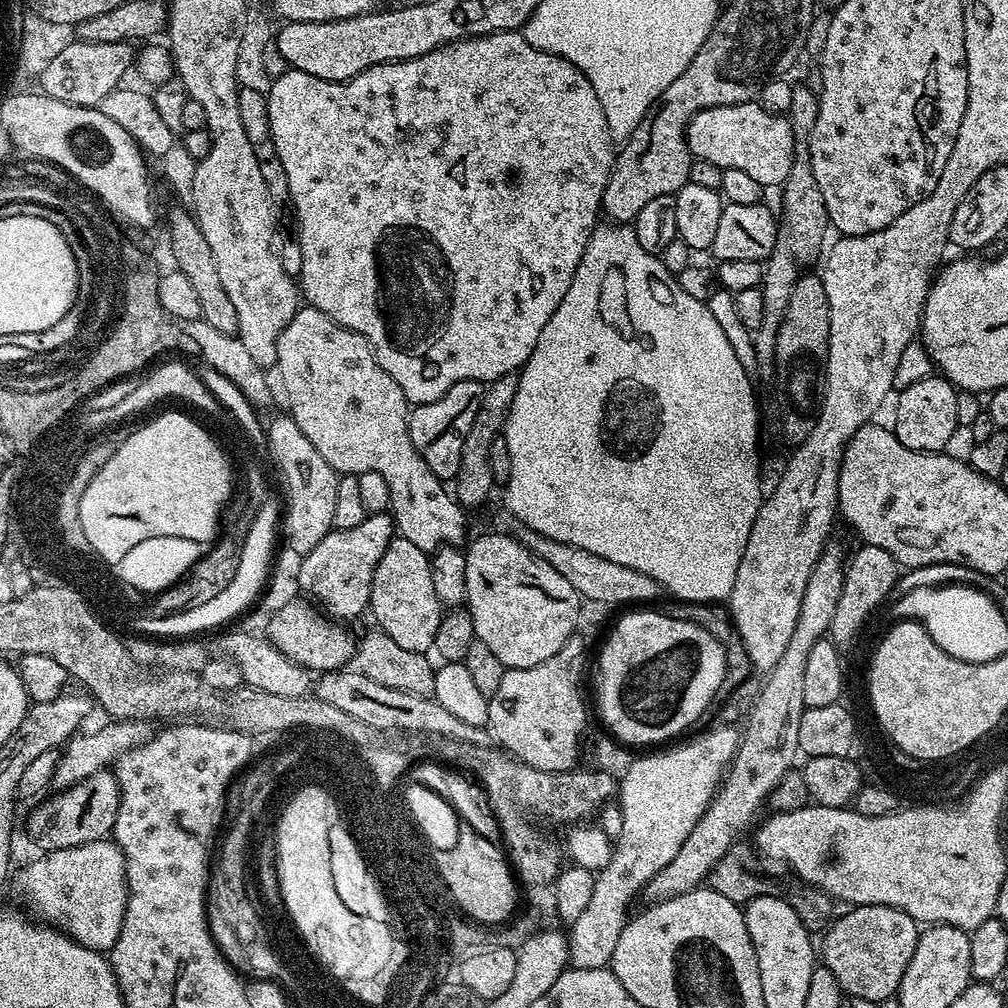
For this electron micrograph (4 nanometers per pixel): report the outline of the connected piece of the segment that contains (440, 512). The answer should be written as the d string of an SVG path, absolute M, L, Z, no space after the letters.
M311 306L297 307L294 318L282 330L278 338L275 371L280 371L280 384L288 399L287 415L310 438L310 446L326 458L326 462L338 474L359 474L377 472L386 478L390 486L390 515L395 531L406 542L414 542L418 550L429 554L445 546L460 546L464 540L465 509L456 501L455 495L446 489L445 481L439 480L426 466L422 454L414 450L408 433L408 413L410 405L402 394L402 386L382 370L376 361L368 339L349 328L334 322L322 310Z

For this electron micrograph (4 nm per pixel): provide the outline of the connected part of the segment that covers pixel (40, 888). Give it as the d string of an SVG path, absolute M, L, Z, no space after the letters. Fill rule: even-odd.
M111 839L95 840L73 848L53 848L32 860L20 873L15 873L16 888L32 903L35 919L71 936L82 946L101 954L111 953L114 942L122 930L122 918L126 914L128 883L124 869L122 850Z

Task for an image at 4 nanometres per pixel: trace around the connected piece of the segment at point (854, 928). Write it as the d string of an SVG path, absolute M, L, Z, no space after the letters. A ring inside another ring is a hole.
M855 905L850 914L833 919L823 933L823 967L830 970L841 992L879 1005L881 1000L899 993L902 974L906 974L910 958L914 958L921 931L921 925L910 914L894 906Z

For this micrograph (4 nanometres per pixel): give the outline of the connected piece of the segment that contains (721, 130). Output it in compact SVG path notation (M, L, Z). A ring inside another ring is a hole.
M760 102L704 108L688 124L688 149L695 159L705 159L716 166L743 170L759 184L783 185L794 158L794 134L783 115L767 112Z

